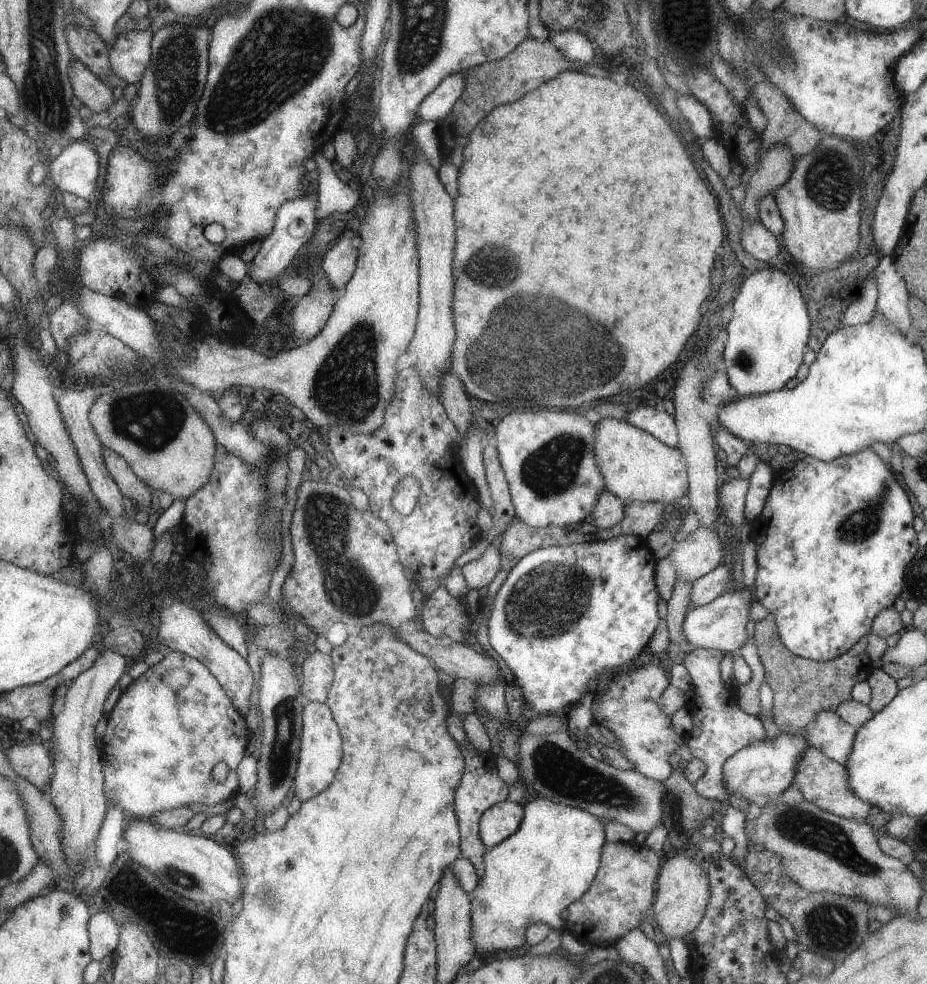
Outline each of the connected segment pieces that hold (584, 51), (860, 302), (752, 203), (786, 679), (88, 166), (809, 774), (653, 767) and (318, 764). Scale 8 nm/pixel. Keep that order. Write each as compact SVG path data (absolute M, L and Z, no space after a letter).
M575 29L551 31L548 34L548 39L567 60L589 65L595 56L594 44Z
M871 271L864 277L861 294L845 308L838 323L843 325L858 325L869 321L876 306L877 289L873 282Z
M775 145L761 155L756 172L747 182L745 199L741 204L743 221L758 218L759 200L763 200L764 194L771 193L787 180L793 168L794 158L792 150L785 145Z
M771 614L755 623L753 640L757 656L763 665L765 682L773 692L772 721L780 732L797 734L815 720L819 712L834 712L839 704L850 700L853 684L866 680L874 670L873 662L866 652L867 635L839 658L817 662L795 656L782 644L778 626Z
M66 144L62 153L48 163L48 167L48 174L58 192L66 191L87 202L95 203L92 199L97 193L96 181L102 165L90 144Z
M807 748L806 754L798 762L798 770L795 772L793 782L799 788L803 799L818 805L823 812L859 822L863 822L868 815L872 816L876 813L876 811L873 812L871 804L867 804L865 800L859 800L859 796L851 792L847 770L844 766L830 760L819 748Z
M649 661L635 670L621 672L608 683L603 694L591 704L592 723L605 727L604 733L619 740L619 753L633 764L636 772L652 780L666 780L677 760L673 752L686 737L671 730L670 717L657 706L657 698L670 685L670 680L657 663Z
M306 702L302 712L302 742L299 752L299 766L292 796L295 796L302 803L325 791L325 788L328 788L333 781L340 759L341 738L339 738L337 724L333 722L329 708L323 703Z

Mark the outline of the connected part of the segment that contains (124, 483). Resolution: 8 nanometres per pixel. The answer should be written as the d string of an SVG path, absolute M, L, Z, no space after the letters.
M104 445L103 458L105 458L107 470L115 478L120 490L123 490L123 495L139 502L141 506L149 506L151 500L153 500L153 496L149 492L149 486L131 469L127 460L115 450L111 450Z

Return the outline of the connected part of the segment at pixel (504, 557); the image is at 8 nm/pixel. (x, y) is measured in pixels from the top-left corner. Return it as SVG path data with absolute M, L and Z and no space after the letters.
M515 516L501 534L501 544L498 548L499 568L507 572L525 554L537 548L567 545L569 542L571 540L567 527L531 527Z

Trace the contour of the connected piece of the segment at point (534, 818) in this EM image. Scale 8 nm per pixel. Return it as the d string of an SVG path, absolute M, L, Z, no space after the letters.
M533 798L522 809L525 811L518 831L497 846L485 850L482 856L485 870L471 893L471 913L474 918L471 920L471 937L475 940L475 955L523 946L526 929L535 922L543 922L550 929L565 929L559 914L590 888L602 862L602 848L607 841L606 822L601 818L545 798Z

